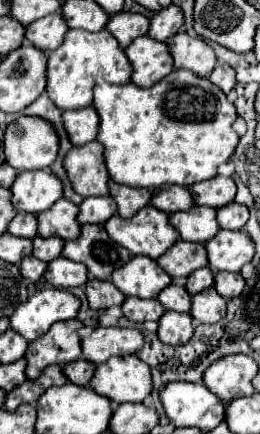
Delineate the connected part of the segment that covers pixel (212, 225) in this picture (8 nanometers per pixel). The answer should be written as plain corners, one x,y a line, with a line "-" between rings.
200,205
170,215
170,221
184,241
196,241
196,243
206,243
220,229
216,221
216,211
212,207
200,207

